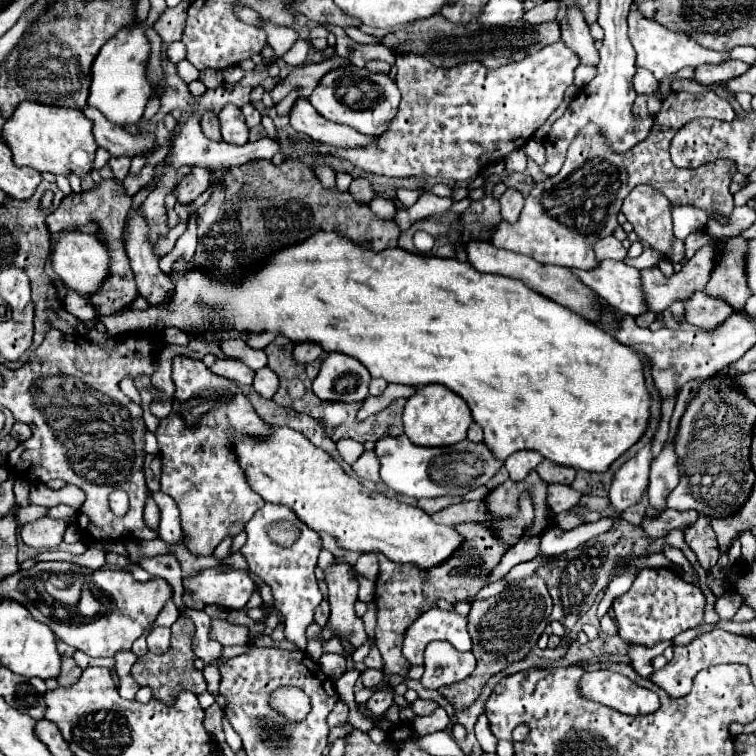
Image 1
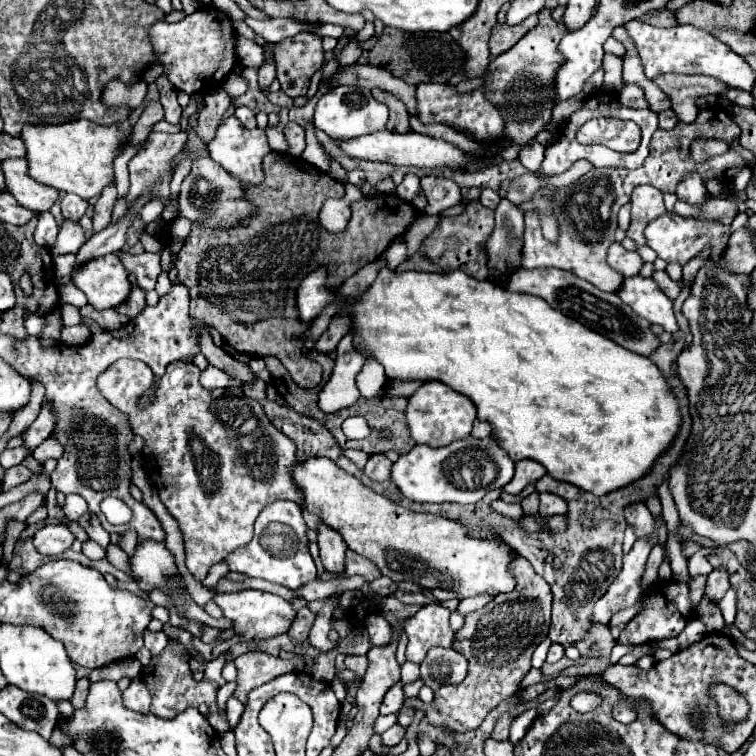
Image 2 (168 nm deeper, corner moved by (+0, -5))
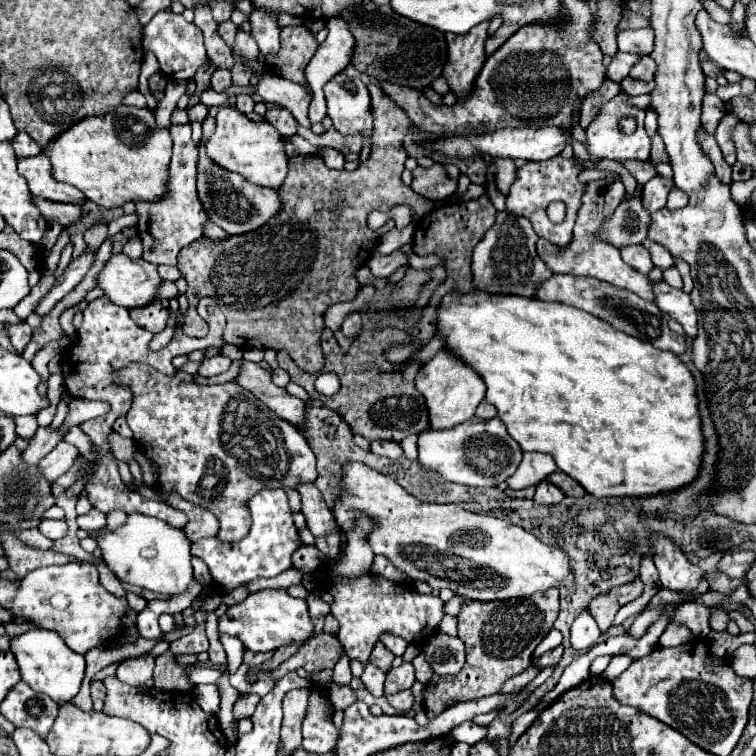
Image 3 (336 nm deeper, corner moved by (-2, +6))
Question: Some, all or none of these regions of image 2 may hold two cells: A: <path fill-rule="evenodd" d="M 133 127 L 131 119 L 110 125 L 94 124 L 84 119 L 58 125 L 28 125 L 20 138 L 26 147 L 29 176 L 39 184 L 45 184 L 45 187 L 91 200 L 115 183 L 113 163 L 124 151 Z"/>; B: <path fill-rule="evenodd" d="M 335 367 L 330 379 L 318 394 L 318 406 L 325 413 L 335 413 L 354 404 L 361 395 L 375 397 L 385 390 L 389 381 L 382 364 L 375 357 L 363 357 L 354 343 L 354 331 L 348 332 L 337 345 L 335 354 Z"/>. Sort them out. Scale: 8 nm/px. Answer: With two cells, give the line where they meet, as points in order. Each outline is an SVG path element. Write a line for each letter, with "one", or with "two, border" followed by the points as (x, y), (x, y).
A: one
B: two, border (366, 358), (355, 376), (356, 387), (361, 394)

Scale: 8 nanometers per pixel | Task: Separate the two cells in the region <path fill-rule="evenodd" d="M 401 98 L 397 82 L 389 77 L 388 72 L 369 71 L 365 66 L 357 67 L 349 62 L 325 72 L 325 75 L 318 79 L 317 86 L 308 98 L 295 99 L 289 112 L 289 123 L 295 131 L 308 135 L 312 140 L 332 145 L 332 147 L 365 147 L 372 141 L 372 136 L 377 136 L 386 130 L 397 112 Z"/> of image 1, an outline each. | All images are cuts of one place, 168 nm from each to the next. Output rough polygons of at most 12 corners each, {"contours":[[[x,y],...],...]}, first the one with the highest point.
{"contours":[[[349,62],[308,100],[330,122],[377,136],[402,95],[388,72]],[[308,98],[295,99],[295,131],[332,147],[365,147],[372,136],[319,115]]]}

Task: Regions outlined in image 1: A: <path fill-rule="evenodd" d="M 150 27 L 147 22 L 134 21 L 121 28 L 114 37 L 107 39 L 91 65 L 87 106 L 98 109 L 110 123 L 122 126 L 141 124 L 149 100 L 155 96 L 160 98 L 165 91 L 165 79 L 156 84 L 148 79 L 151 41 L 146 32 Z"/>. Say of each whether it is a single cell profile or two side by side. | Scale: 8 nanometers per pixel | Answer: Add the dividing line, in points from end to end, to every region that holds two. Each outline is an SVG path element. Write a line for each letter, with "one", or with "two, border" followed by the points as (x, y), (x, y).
A: one

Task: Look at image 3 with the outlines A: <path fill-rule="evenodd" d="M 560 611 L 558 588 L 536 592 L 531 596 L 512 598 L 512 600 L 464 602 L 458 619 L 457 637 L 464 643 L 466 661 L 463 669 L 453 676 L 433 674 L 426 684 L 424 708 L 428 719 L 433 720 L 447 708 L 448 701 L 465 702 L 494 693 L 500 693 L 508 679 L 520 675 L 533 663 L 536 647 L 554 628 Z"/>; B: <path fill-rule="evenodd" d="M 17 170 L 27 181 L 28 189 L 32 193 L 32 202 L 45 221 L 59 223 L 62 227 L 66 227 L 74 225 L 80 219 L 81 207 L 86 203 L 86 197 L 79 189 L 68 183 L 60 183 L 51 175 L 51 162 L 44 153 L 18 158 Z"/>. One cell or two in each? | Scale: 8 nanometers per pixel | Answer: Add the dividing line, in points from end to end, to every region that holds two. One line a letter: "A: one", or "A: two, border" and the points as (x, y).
A: one
B: two, border (32, 196), (52, 201), (77, 203), (81, 206)

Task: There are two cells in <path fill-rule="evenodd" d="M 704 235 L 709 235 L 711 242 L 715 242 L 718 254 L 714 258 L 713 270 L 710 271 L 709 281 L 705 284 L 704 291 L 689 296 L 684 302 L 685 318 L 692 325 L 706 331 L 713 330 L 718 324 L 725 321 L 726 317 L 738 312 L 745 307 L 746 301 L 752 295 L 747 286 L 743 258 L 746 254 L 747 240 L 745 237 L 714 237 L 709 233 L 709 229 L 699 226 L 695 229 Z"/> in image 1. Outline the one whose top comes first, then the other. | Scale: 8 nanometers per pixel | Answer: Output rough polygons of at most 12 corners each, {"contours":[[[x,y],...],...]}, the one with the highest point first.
{"contours":[[[714,237],[718,250],[704,293],[742,310],[752,295],[743,266],[747,240]],[[704,291],[684,302],[685,318],[706,331],[736,312]]]}

